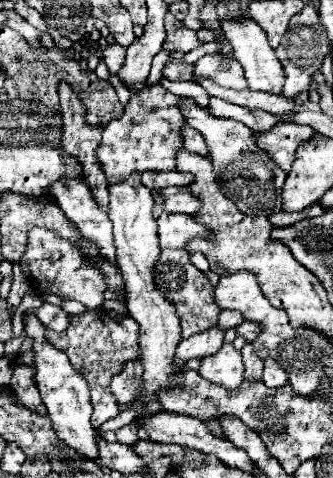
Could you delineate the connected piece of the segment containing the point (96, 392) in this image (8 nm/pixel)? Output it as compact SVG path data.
M98 310L80 314L80 316L72 316L70 320L72 322L70 322L70 326L64 334L56 334L56 332L48 330L48 340L52 340L52 344L56 344L60 348L62 348L62 342L58 338L68 340L66 354L70 358L70 364L82 376L86 376L86 382L88 382L88 388L90 388L90 400L92 400L92 406L94 406L92 426L100 428L106 420L110 420L112 416L118 414L118 404L116 404L112 392L108 392L108 380L114 374L114 370L120 372L120 364L124 364L124 360L134 360L136 356L140 356L140 344L138 344L140 326L130 316L116 320L116 322L104 320Z

